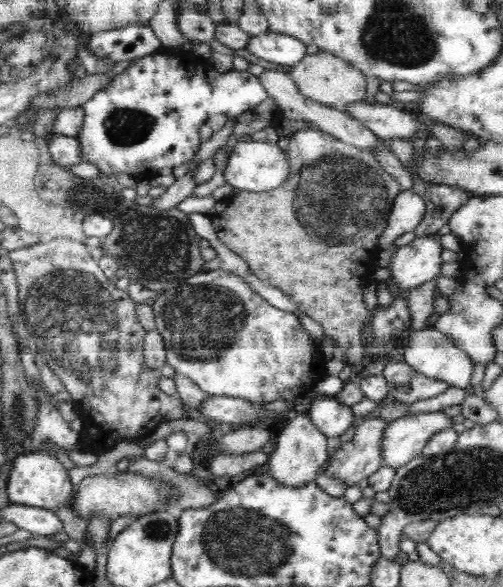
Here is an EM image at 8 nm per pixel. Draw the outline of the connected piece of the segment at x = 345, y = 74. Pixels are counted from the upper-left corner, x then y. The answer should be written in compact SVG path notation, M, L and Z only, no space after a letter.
M319 50L316 54L306 54L306 56L295 65L287 66L284 71L287 76L295 82L297 90L303 96L322 103L325 107L343 110L351 103L365 103L366 99L366 80L363 71L353 67L348 60L343 60L332 52Z

